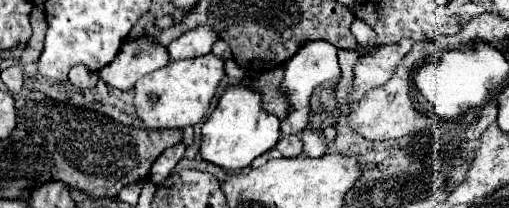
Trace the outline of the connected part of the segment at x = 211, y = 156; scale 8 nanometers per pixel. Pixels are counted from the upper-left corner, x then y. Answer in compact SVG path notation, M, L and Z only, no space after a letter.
M244 84L230 86L202 126L200 156L224 170L248 168L258 156L272 150L280 138L280 120L260 108L260 96Z

